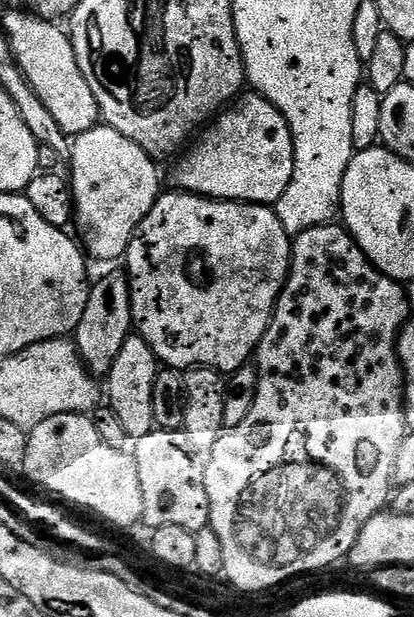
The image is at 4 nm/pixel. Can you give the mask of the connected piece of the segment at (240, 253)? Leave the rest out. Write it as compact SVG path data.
M159 193L156 204L152 204L148 216L144 216L137 232L134 233L130 247L126 249L124 270L130 279L133 329L136 331L137 337L143 338L148 344L148 348L152 348L152 352L163 367L173 368L179 372L195 368L217 370L219 374L229 376L255 357L260 340L272 320L274 305L278 302L278 296L281 294L283 286L286 285L286 275L290 273L292 238L286 233L284 224L280 224L277 209L271 208L269 205L257 202L224 202L203 198L201 194L173 193Z

